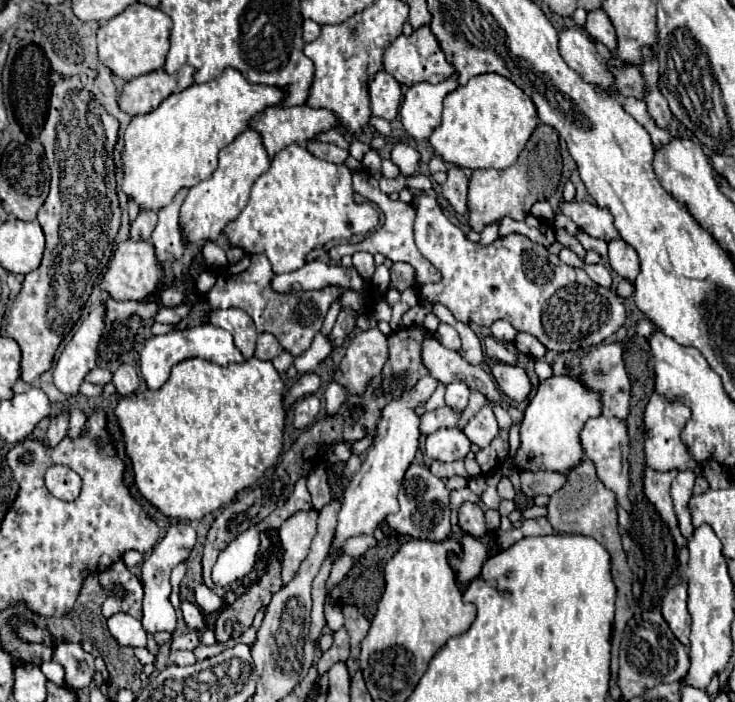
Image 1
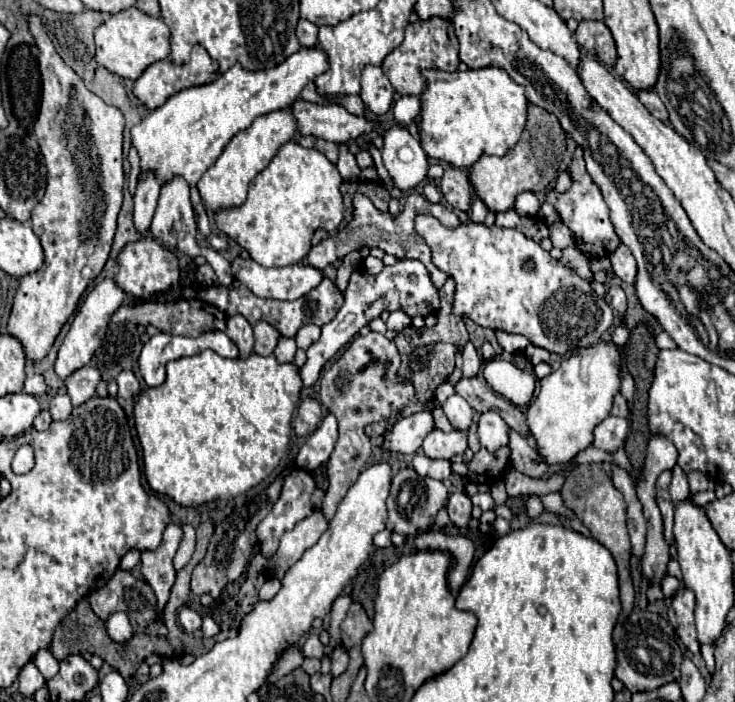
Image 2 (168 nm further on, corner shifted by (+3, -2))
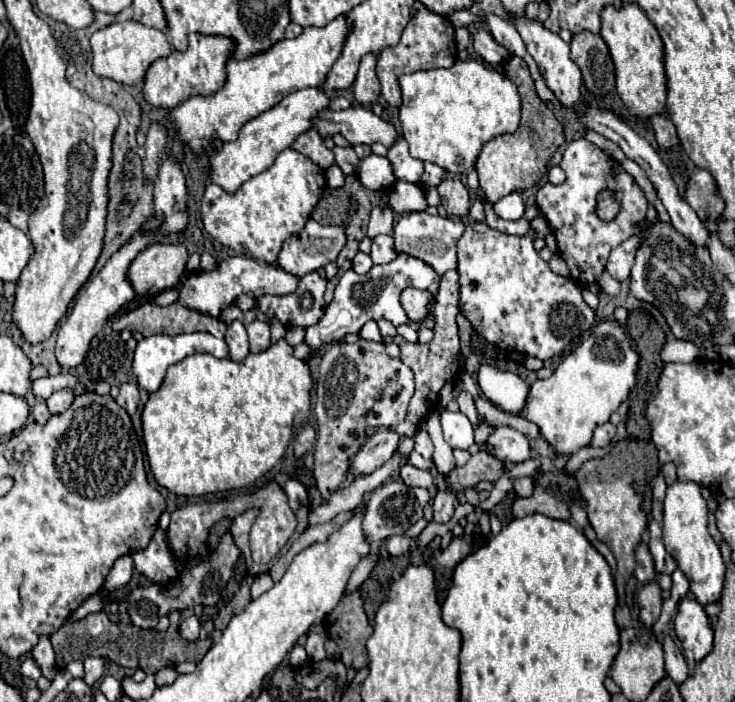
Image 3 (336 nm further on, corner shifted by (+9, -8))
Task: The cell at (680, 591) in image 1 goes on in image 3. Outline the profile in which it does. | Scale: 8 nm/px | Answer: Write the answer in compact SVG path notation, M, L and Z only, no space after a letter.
M682 598L678 614L674 618L674 632L682 642L684 656L692 662L700 662L712 650L712 630L704 608L694 598Z

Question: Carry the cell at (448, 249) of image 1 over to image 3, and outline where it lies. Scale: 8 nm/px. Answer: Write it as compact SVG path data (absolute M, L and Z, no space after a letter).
M534 218L526 236L510 236L492 230L486 222L470 222L456 246L460 312L488 342L540 360L560 356L574 336L596 326L596 314L584 302L578 284L554 274L534 250L534 240L546 234L548 224L544 218Z

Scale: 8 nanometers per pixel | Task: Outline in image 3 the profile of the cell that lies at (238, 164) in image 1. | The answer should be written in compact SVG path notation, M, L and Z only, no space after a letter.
M304 88L292 92L268 112L246 122L240 128L238 138L234 142L226 142L218 152L210 156L208 160L208 168L212 168L212 172L208 174L210 182L224 188L224 192L228 194L236 192L246 180L264 172L274 162L274 158L296 140L298 134L312 128L312 118L326 106L328 106L328 96L320 88Z

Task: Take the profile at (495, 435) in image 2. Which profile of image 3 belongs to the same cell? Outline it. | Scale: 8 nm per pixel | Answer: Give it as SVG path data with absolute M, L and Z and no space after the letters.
M496 426L486 440L486 450L506 464L518 464L532 456L528 440L514 428Z

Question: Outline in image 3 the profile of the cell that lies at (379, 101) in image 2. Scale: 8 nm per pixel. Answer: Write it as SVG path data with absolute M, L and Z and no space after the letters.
M366 54L360 62L360 68L354 80L354 100L362 106L372 106L380 96L380 80L374 68L376 68L376 56Z

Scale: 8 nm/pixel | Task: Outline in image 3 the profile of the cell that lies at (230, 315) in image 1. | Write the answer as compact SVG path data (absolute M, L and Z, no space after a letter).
M232 322L226 330L226 344L230 348L230 358L240 362L248 356L248 334L240 322Z

